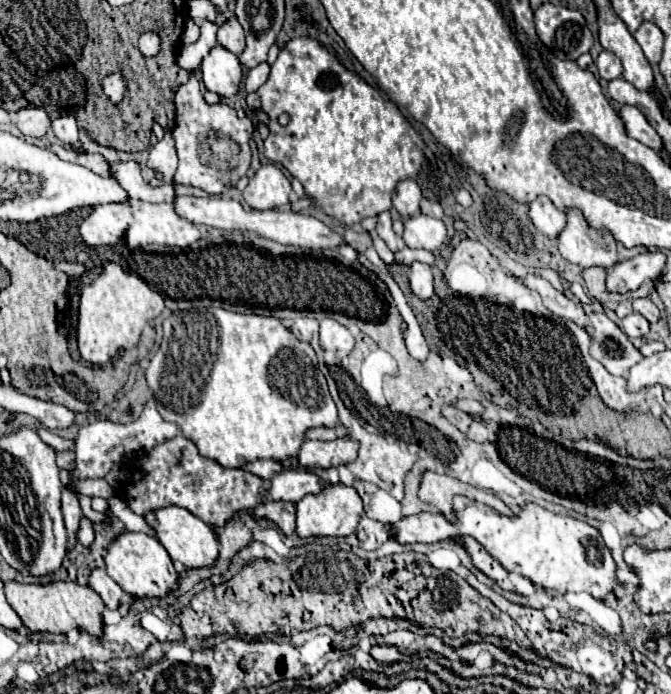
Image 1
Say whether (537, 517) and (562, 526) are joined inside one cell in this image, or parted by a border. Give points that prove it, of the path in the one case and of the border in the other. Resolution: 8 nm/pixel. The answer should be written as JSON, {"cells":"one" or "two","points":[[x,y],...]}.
{"cells":"one","points":[[550,524]]}

